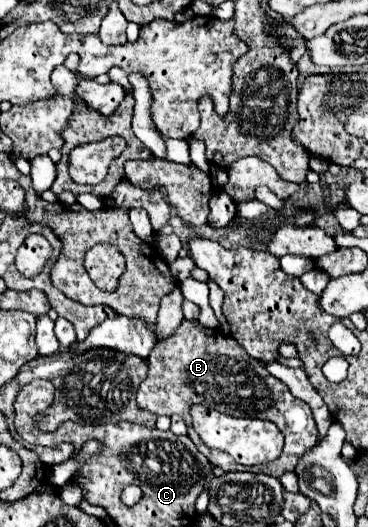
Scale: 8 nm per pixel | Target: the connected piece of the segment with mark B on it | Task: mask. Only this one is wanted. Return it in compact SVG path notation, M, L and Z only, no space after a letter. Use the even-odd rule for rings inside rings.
M184 320L178 330L156 344L156 350L148 356L148 376L138 388L138 406L156 416L182 416L188 424L188 436L196 444L196 448L218 468L224 472L264 472L270 476L282 476L288 470L294 470L300 458L318 444L318 430L310 412L310 406L292 396L292 392L278 378L270 376L262 362L248 356L246 350L228 334L220 330L204 330L198 320ZM192 404L212 406L220 412L240 414L246 418L264 418L274 422L284 438L284 452L280 458L268 464L258 466L242 466L230 454L218 452L202 444L198 434L192 428L190 412L182 408L190 408Z

